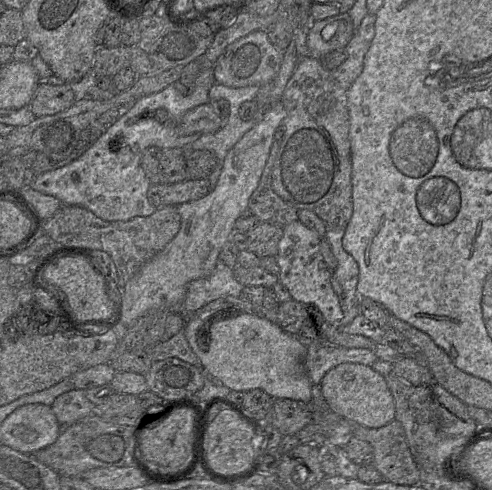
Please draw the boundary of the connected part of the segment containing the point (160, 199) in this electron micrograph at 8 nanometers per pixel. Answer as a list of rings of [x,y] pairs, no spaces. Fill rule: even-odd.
[[[186,179],[178,183],[153,184],[148,191],[150,202],[156,207],[196,201],[213,190],[208,179]]]

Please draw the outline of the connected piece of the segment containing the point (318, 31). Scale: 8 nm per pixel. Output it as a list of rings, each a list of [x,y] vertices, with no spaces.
[[[348,12],[312,21],[307,35],[309,55],[321,59],[329,52],[343,50],[354,32],[353,22]]]

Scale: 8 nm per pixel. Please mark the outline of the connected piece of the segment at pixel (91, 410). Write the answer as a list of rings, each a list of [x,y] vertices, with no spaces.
[[[72,389],[59,395],[51,408],[62,427],[70,426],[81,419],[96,414],[94,405],[83,389]]]

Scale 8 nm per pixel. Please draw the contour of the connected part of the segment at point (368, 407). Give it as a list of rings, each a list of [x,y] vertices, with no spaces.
[[[346,362],[330,369],[319,385],[319,395],[330,410],[351,423],[380,428],[395,419],[395,403],[386,377],[369,365]]]

